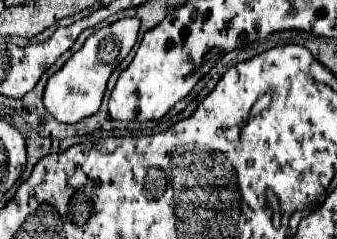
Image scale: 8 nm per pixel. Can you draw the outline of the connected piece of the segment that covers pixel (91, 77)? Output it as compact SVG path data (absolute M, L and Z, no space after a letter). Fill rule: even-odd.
M124 17L108 27L98 29L96 33L92 33L86 39L84 47L78 53L74 53L64 63L64 67L48 79L46 91L44 91L44 105L56 121L78 123L78 121L94 115L100 109L100 103L102 103L102 97L106 91L106 83L108 83L112 71L122 63L122 59L134 47L134 43L138 39L138 29L140 29L138 17Z

